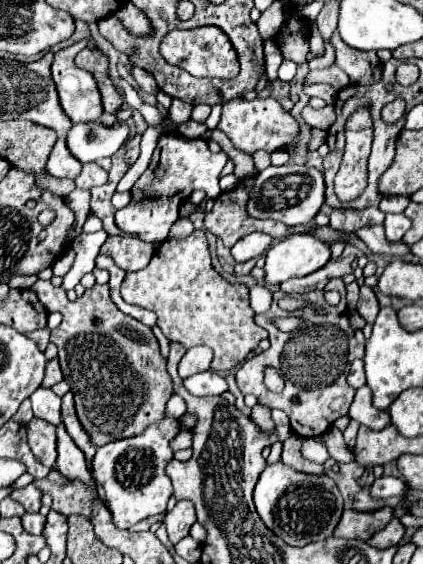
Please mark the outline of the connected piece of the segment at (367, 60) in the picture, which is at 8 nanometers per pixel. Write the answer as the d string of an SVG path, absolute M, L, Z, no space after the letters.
M337 31L331 37L331 45L337 53L335 65L349 75L351 85L373 85L381 79L383 65L375 51L359 51L345 45Z

